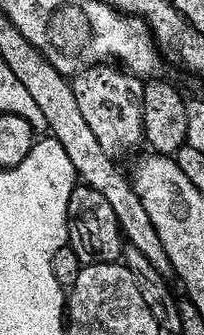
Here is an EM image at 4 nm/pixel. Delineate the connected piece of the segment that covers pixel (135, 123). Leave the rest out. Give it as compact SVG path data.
M101 64L71 75L70 81L74 97L78 100L79 111L108 157L121 160L120 158L126 157L131 150L142 146L142 96L145 84L143 77L130 74L127 69L116 64Z

